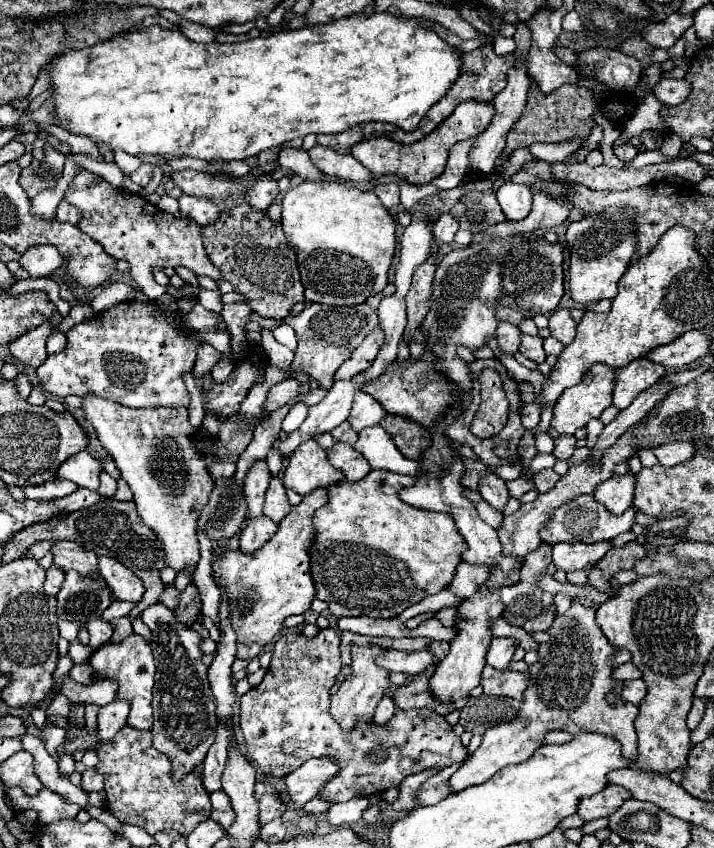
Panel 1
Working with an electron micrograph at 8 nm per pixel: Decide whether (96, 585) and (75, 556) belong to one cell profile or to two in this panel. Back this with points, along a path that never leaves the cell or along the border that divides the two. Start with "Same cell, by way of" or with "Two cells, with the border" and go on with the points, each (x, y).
Two cells, with the border (66, 572), (75, 570), (84, 576), (98, 574)

